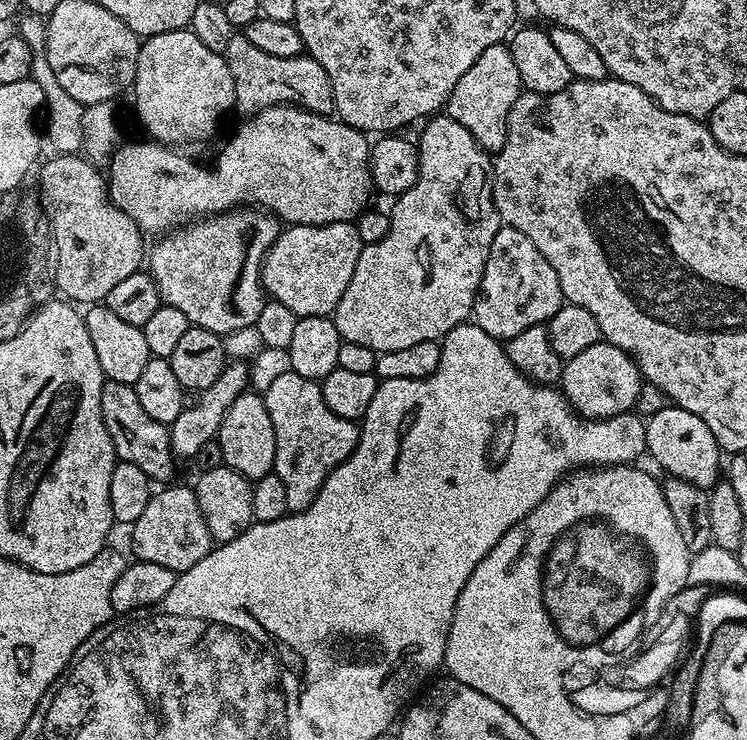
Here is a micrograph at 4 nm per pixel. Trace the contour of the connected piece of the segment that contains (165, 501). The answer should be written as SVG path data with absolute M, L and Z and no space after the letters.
M173 483L171 486L157 491L146 502L146 510L136 523L131 525L132 552L136 560L154 562L157 566L166 566L166 570L183 574L190 566L198 566L202 558L211 552L214 541L210 530L206 530L206 518L202 518L202 510L198 510L198 498L191 487Z

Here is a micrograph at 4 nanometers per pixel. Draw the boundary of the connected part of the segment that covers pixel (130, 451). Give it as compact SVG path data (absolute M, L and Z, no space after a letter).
M113 380L104 381L102 418L106 422L106 430L110 430L110 438L114 442L117 461L134 462L134 466L141 468L142 474L146 474L148 479L153 482L159 482L159 480L168 482L173 479L171 476L174 457L168 437L169 425L154 422L154 418L150 418L150 414L146 414L146 410L142 410L133 385Z

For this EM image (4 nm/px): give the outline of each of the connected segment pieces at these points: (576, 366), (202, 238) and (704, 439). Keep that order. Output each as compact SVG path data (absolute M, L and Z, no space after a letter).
M601 342L582 350L582 354L574 354L564 365L564 372L560 375L559 387L568 399L569 404L581 417L589 420L608 420L612 416L621 416L623 412L632 412L639 398L642 385L640 367L633 362L618 346Z
M241 206L232 209L231 212L217 212L215 216L206 216L197 218L175 230L169 231L167 234L161 235L160 240L156 245L151 245L150 251L146 256L146 271L152 277L152 281L158 286L160 291L160 298L163 303L174 306L182 314L186 314L189 323L198 328L210 330L211 333L218 333L221 336L227 336L235 331L244 329L244 327L254 326L261 310L263 310L266 301L266 293L262 283L262 269L264 267L264 257L268 255L268 250L272 243L275 242L277 236L282 231L281 225L278 223L275 216L263 211L257 210L252 206Z
M675 406L667 407L657 407L656 413L647 417L647 455L652 455L665 468L668 476L677 476L705 490L711 489L722 472L722 449L717 444L714 434L710 434L710 426L706 426L702 418L690 414L690 410L682 410Z

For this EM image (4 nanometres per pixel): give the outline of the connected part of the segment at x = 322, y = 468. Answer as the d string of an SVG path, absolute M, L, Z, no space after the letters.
M291 371L279 375L262 395L266 402L266 410L270 414L270 422L274 422L274 446L276 447L274 450L274 474L278 478L282 478L289 513L302 512L310 506L310 502L314 502L318 490L326 482L329 474L356 449L360 429L357 421L342 418L338 414L334 414L334 410L330 410L330 406L326 406L326 398L317 381L302 378L302 374L297 372Z

